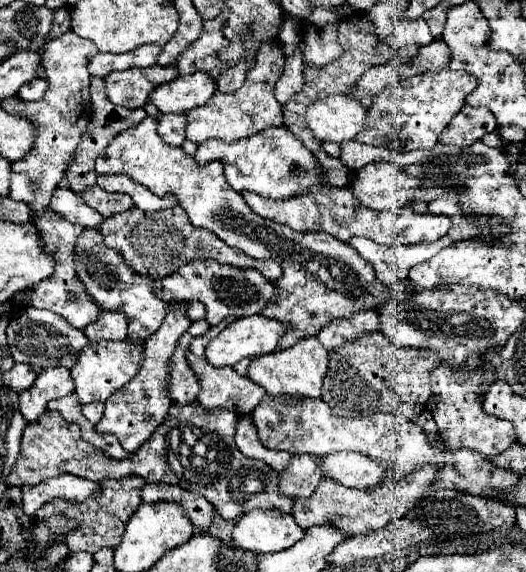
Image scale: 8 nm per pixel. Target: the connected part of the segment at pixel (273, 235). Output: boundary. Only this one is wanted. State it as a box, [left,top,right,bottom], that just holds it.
[95,118,415,348]

